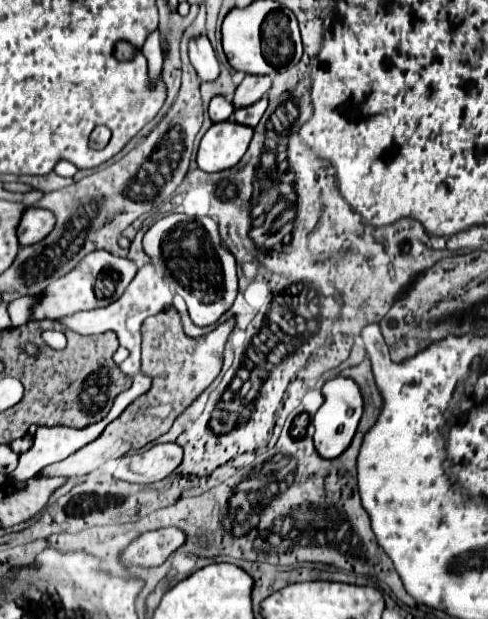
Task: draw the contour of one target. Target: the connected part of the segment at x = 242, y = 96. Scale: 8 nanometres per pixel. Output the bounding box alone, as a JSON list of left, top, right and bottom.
[234,74,272,108]

